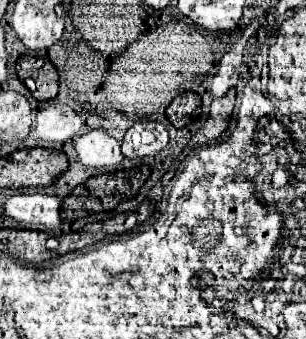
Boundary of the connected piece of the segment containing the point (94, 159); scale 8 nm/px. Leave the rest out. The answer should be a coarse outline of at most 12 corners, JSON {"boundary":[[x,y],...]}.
{"boundary":[[90,130],[74,140],[88,168],[116,166],[124,160],[106,130]]}

